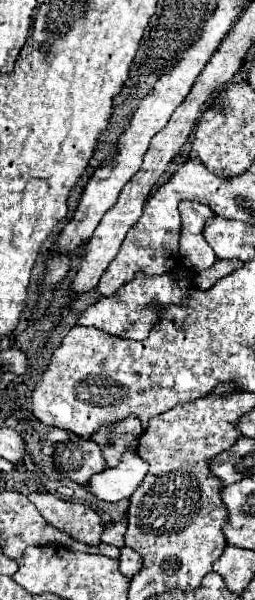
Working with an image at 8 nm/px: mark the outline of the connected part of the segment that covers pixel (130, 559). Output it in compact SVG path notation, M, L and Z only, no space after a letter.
M120 548L120 568L124 572L124 576L134 576L136 572L140 572L140 566L142 566L142 560L140 556L130 550L130 548Z

